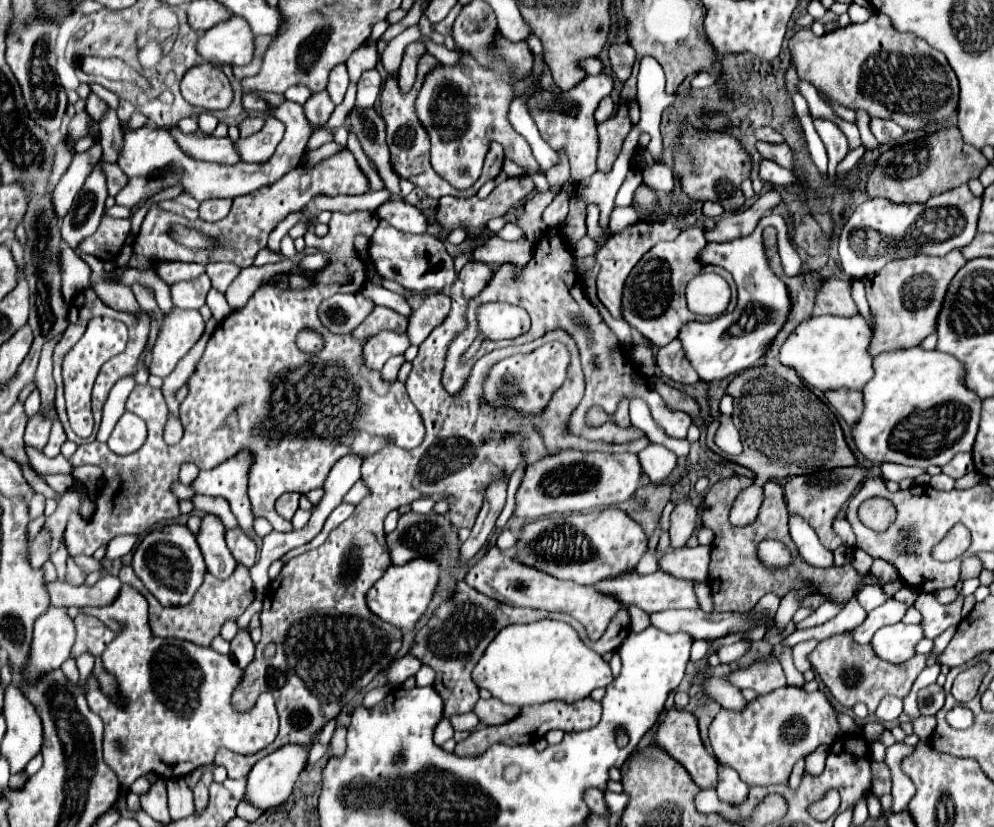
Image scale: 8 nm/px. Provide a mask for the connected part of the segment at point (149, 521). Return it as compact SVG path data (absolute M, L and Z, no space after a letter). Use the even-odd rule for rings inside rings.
M336 211L336 213L332 213L332 219L330 219L330 223L328 223L328 225L330 225L330 233L328 233L326 237L316 236L313 230L309 230L304 235L305 243L308 244L309 247L322 249L324 255L326 255L326 259L328 259L328 265L318 273L318 279L312 281L312 287L310 287L308 291L280 291L280 289L276 289L274 285L260 285L260 287L254 291L254 295L250 297L250 301L248 301L242 309L232 311L232 313L222 321L222 327L216 327L216 329L214 329L212 337L210 337L210 341L208 341L208 345L206 345L206 351L204 351L202 359L196 363L194 373L192 373L192 375L188 377L188 381L186 381L186 385L188 385L188 395L186 395L186 399L184 399L182 405L180 405L182 425L184 425L184 437L182 437L182 441L180 441L178 445L169 446L163 440L162 429L164 429L164 425L166 425L166 421L168 421L168 407L166 407L166 401L164 401L162 393L160 393L158 389L152 389L152 387L138 387L138 385L136 385L134 391L130 393L128 401L126 401L126 409L132 411L132 413L136 413L138 417L142 417L142 419L146 421L148 431L146 443L144 443L138 451L134 451L132 455L116 455L114 451L108 449L108 445L104 445L104 443L100 443L100 441L92 441L92 443L86 443L86 445L80 445L80 447L78 447L78 451L70 457L70 463L72 463L72 465L88 465L88 463L90 463L90 465L102 467L102 471L104 471L104 485L102 485L102 489L98 491L96 513L94 513L92 519L84 519L82 515L70 515L70 521L68 521L68 527L66 527L66 547L68 547L68 553L70 553L70 555L94 555L96 549L100 549L102 545L106 545L108 541L112 541L112 539L118 537L118 535L142 535L142 533L146 533L152 525L156 525L158 521L172 521L172 519L176 519L176 517L180 515L180 511L178 511L178 499L170 493L170 485L172 485L176 479L179 481L179 470L182 463L196 463L200 469L214 469L216 465L224 463L228 457L236 455L236 453L246 445L246 449L250 449L250 451L256 455L256 461L254 461L254 465L252 465L252 469L250 469L250 483L248 483L248 497L253 515L255 518L260 516L266 517L266 519L270 521L270 525L274 527L274 531L284 531L284 533L286 533L286 531L292 531L292 523L286 521L286 519L282 519L282 517L274 511L274 501L276 501L282 493L286 493L286 491L298 491L298 493L300 493L300 491L310 491L310 489L322 487L324 481L326 481L326 477L328 477L328 471L332 469L332 465L334 465L342 455L346 455L346 453L356 453L356 455L360 455L360 457L366 457L366 455L370 455L370 453L382 449L386 443L396 443L396 445L400 445L400 447L404 447L404 449L412 449L412 447L420 445L420 441L422 441L422 419L420 419L420 413L416 411L416 407L412 405L412 401L408 399L408 393L406 393L406 389L404 389L404 383L400 383L400 381L396 381L396 383L392 383L392 385L390 385L390 383L382 383L380 373L368 373L368 371L364 369L364 363L362 363L362 357L360 357L362 341L352 341L350 335L334 335L334 333L330 333L330 331L320 323L320 317L318 317L318 307L320 307L320 303L322 303L324 299L332 297L332 295L338 293L338 291L356 293L358 289L362 289L362 285L364 285L364 281L366 281L366 269L364 269L364 263L362 263L362 259L358 257L358 253L356 253L356 249L354 249L354 235L356 235L356 233L364 233L366 237L370 237L370 235L374 233L374 229L376 229L376 221L378 221L378 215L372 213L372 211L352 211L352 213ZM306 327L316 329L316 331L322 333L324 339L326 339L326 347L324 347L318 355L306 355L306 353L298 351L298 347L296 347L296 343L294 343L296 333L298 333L300 329L306 329Z

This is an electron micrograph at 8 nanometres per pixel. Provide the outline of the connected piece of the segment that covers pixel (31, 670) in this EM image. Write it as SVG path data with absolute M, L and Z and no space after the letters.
M50 605L34 623L32 653L28 661L26 677L36 681L44 671L58 669L68 657L76 639L74 621L68 615L66 607Z

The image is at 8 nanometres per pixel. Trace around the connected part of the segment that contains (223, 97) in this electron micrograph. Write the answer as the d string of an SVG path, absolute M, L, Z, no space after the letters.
M210 63L192 67L180 81L180 91L190 105L206 111L226 109L234 97L232 85L224 71Z

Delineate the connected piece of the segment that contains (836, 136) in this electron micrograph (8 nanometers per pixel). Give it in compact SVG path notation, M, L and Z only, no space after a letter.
M814 119L814 127L820 135L820 139L826 145L826 153L828 153L828 177L834 177L834 169L836 165L850 153L848 147L848 139L844 137L844 133L832 125L830 121L822 121L822 119Z

